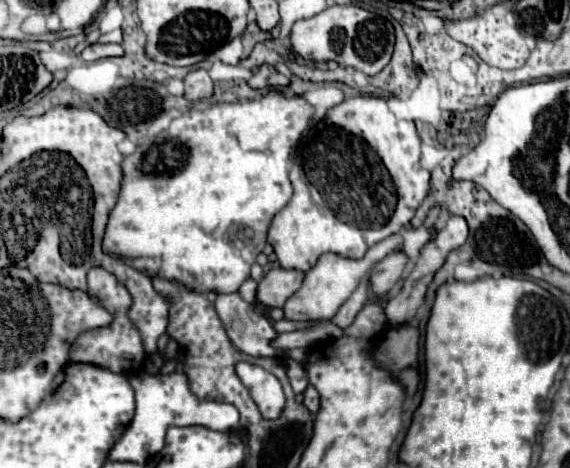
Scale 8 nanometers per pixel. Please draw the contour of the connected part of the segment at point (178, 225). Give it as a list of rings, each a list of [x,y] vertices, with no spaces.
[[[274,89],[268,95],[264,95],[260,101],[254,99],[254,101],[236,101],[236,103],[216,103],[216,105],[212,105],[208,109],[190,109],[190,111],[182,113],[178,119],[172,121],[172,125],[166,131],[158,133],[156,137],[140,141],[136,151],[132,155],[124,157],[120,193],[118,193],[116,205],[110,211],[108,225],[106,225],[106,235],[104,235],[104,243],[102,243],[104,253],[118,255],[118,257],[122,257],[126,261],[132,261],[132,267],[146,273],[148,277],[174,279],[174,281],[178,281],[178,283],[182,283],[188,289],[198,291],[198,293],[208,293],[208,291],[234,293],[234,291],[238,291],[238,287],[250,277],[250,267],[256,263],[258,253],[262,253],[262,249],[266,245],[268,227],[270,227],[274,215],[292,197],[288,162],[298,139],[310,127],[310,117],[312,117],[312,107],[302,97],[296,97],[296,95],[286,97],[286,95],[282,95],[282,93],[274,91]]]

